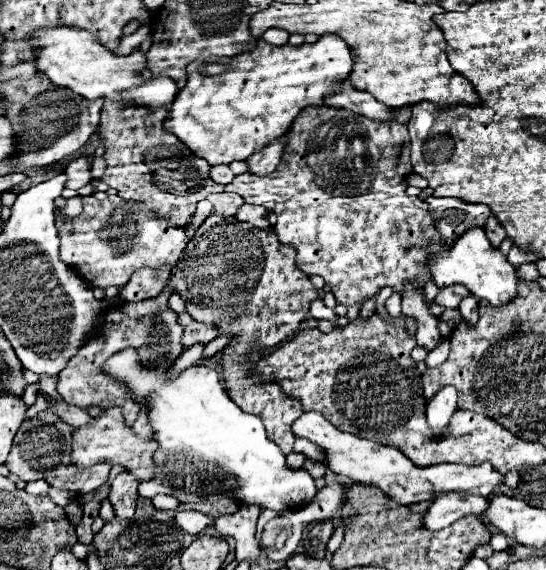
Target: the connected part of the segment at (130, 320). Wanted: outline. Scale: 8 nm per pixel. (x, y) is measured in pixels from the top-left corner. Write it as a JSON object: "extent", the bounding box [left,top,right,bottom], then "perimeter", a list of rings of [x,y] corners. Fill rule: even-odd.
{"extent":[57,286,183,426],"perimeter":[[[167,286],[155,298],[141,300],[141,302],[123,302],[119,306],[121,314],[105,318],[105,322],[103,322],[105,330],[99,330],[93,338],[89,338],[77,350],[77,354],[69,360],[69,364],[63,368],[63,372],[59,374],[57,392],[63,396],[63,400],[67,404],[73,404],[79,408],[121,406],[127,426],[133,426],[133,422],[141,410],[141,404],[135,402],[135,396],[129,388],[125,388],[121,382],[117,382],[115,378],[105,374],[101,368],[109,356],[113,356],[115,352],[121,352],[125,348],[135,348],[139,354],[139,362],[149,370],[167,370],[169,366],[173,366],[173,362],[181,356],[183,346],[179,342],[177,314],[169,308],[171,294],[173,294],[173,290]]]}

